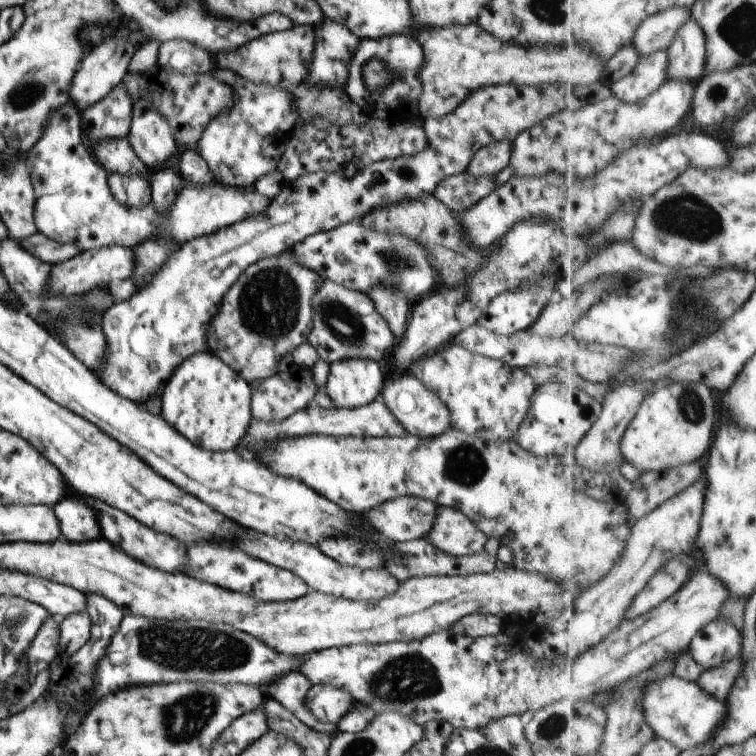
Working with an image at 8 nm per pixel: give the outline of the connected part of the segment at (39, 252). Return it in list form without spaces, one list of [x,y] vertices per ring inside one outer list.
[[[36,233],[26,240],[19,242],[24,250],[28,250],[32,256],[36,256],[38,260],[51,265],[57,265],[61,262],[66,262],[82,252],[78,248],[78,244],[64,244],[56,242],[48,238],[42,233]]]

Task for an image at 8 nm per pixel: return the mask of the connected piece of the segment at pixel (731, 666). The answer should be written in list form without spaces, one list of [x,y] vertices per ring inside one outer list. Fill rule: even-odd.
[[[740,656],[736,660],[732,660],[732,662],[726,662],[720,668],[704,671],[698,684],[708,694],[713,694],[714,698],[719,698],[727,702],[742,672],[744,672],[744,660]]]

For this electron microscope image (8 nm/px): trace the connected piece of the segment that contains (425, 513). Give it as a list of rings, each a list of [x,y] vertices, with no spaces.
[[[400,497],[391,501],[376,505],[370,509],[367,519],[373,528],[383,534],[384,538],[388,538],[394,543],[403,543],[414,539],[426,537],[426,534],[432,530],[434,520],[436,520],[437,504],[420,497]]]

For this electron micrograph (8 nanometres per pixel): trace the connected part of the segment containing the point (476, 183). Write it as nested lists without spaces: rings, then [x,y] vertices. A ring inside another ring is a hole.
[[[468,171],[444,178],[434,196],[456,214],[472,208],[474,204],[486,198],[496,188],[496,180],[492,176],[472,176]]]

